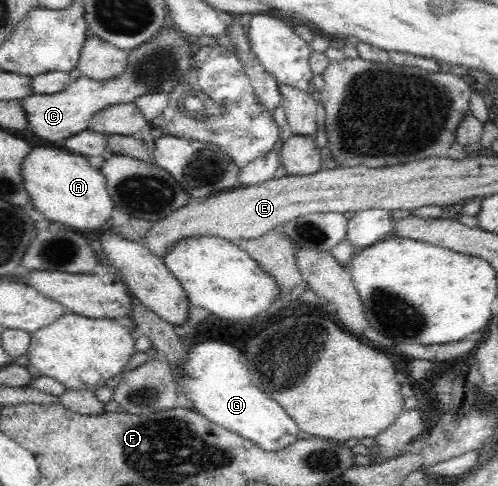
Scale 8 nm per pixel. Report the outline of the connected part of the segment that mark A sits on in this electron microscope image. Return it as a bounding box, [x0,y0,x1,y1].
[21,147,113,234]

